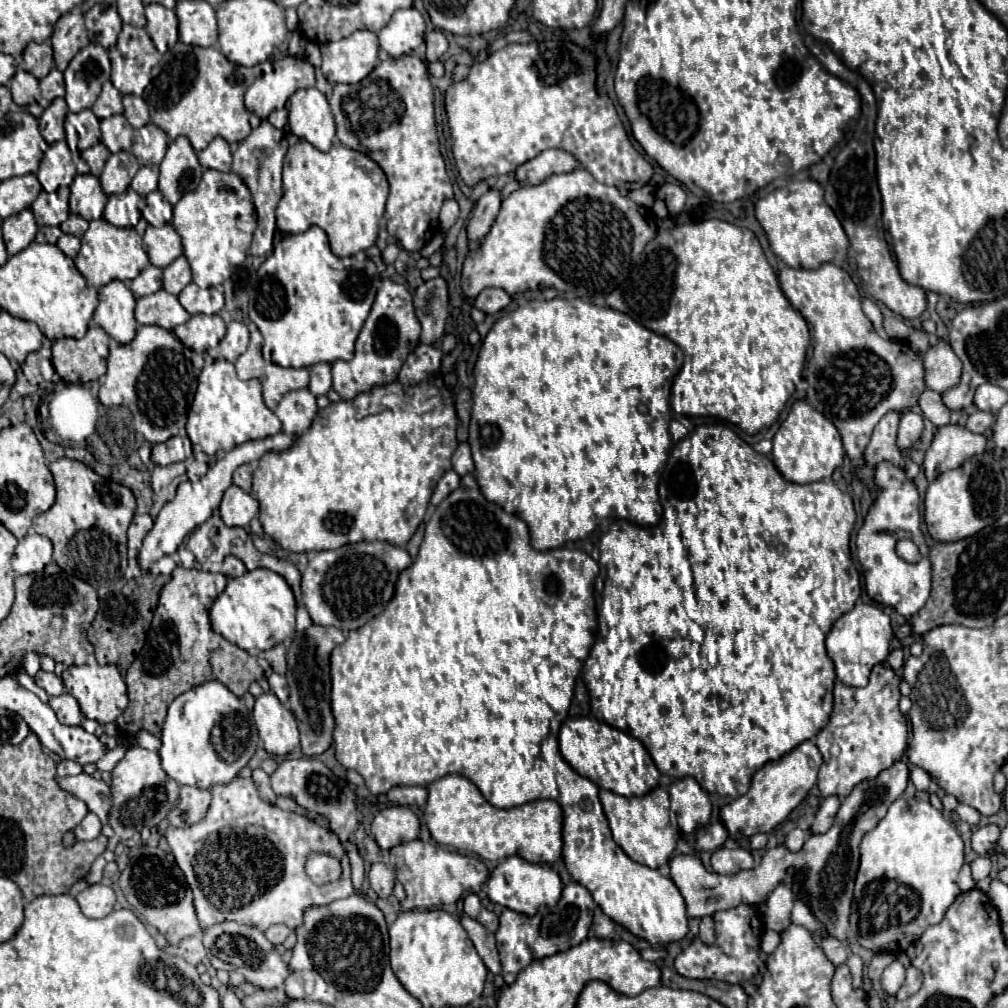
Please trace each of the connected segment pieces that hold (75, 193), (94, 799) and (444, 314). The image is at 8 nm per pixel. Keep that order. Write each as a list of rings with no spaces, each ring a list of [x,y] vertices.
[[[77,175],[71,183],[69,207],[73,213],[81,215],[87,221],[101,219],[105,209],[107,195],[101,189],[101,183],[93,175]]]
[[[79,773],[73,777],[59,779],[59,785],[61,789],[73,793],[77,799],[85,801],[89,811],[95,813],[101,819],[101,823],[107,823],[111,797],[109,797],[109,785],[103,779],[97,779],[87,773]]]
[[[437,277],[419,285],[413,297],[413,305],[415,305],[415,315],[423,327],[421,343],[433,345],[437,339],[443,337],[449,317],[447,279]]]

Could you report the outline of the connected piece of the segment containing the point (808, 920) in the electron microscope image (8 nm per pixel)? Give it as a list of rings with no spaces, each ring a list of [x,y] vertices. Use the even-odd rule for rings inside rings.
[[[801,895],[795,901],[793,913],[791,913],[791,923],[803,925],[803,927],[807,927],[813,933],[819,933],[821,931],[821,925],[817,925],[817,921],[813,921],[813,915],[809,913],[809,907],[805,905],[805,899],[801,899]]]

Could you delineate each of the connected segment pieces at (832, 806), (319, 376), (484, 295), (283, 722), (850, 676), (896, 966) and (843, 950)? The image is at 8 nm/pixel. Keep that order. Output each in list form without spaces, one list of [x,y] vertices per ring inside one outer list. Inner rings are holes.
[[[829,795],[821,801],[819,805],[819,811],[815,815],[815,821],[811,825],[811,833],[825,833],[829,829],[829,825],[833,825],[833,819],[835,819],[835,813],[841,805],[841,797],[839,795]]]
[[[315,363],[309,367],[311,381],[309,381],[309,391],[319,397],[325,395],[331,389],[331,365],[329,363]]]
[[[483,289],[475,297],[473,305],[477,309],[481,309],[483,313],[497,313],[497,311],[505,309],[509,305],[509,301],[511,301],[511,297],[503,289]]]
[[[263,693],[255,699],[253,719],[269,755],[285,757],[299,745],[297,721],[293,713],[273,697],[273,693]]]
[[[857,601],[849,613],[841,615],[835,621],[833,629],[825,639],[827,655],[835,665],[837,679],[849,687],[865,687],[871,669],[877,663],[883,663],[889,655],[889,637],[891,637],[889,617],[879,607]]]
[[[893,961],[891,965],[885,967],[881,985],[889,995],[895,995],[903,983],[905,983],[905,967],[899,961]]]
[[[823,937],[823,939],[821,939],[821,947],[823,947],[825,955],[831,959],[831,963],[833,963],[835,967],[839,967],[839,965],[845,963],[847,953],[849,953],[849,947],[847,947],[845,943],[833,941],[831,937]]]

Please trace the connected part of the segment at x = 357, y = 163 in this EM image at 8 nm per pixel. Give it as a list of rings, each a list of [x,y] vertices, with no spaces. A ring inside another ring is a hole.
[[[299,139],[293,147],[289,147],[285,155],[282,190],[283,196],[276,209],[277,228],[285,234],[293,234],[303,233],[311,225],[317,225],[327,233],[331,249],[339,257],[355,255],[359,251],[369,249],[375,243],[379,221],[385,213],[385,201],[389,195],[387,177],[371,157],[367,157],[365,153],[353,151],[341,143],[335,143],[327,153],[321,153],[305,139]]]

